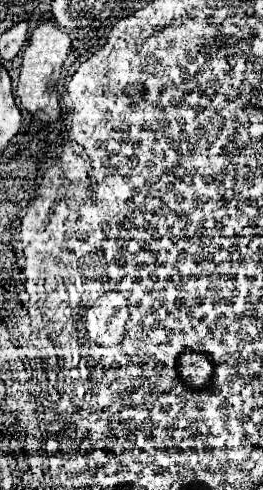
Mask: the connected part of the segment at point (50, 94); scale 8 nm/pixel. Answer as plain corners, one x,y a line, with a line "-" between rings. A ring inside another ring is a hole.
45,21
33,29
31,39
23,51
17,95
23,109
31,115
37,115
37,119
43,119
43,121
57,119
57,99
59,99
57,83
61,77
61,63
65,63
67,53
69,53
69,37
55,23

